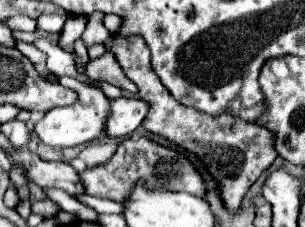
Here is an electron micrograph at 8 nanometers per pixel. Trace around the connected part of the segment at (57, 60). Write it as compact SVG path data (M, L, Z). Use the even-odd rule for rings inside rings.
M37 38L33 42L41 52L45 52L47 56L47 70L57 74L57 76L73 76L81 82L89 82L87 76L79 76L77 70L75 70L75 64L73 64L73 58L67 56L67 52L61 52L59 48L55 48L55 42L51 40L45 40L45 38Z

